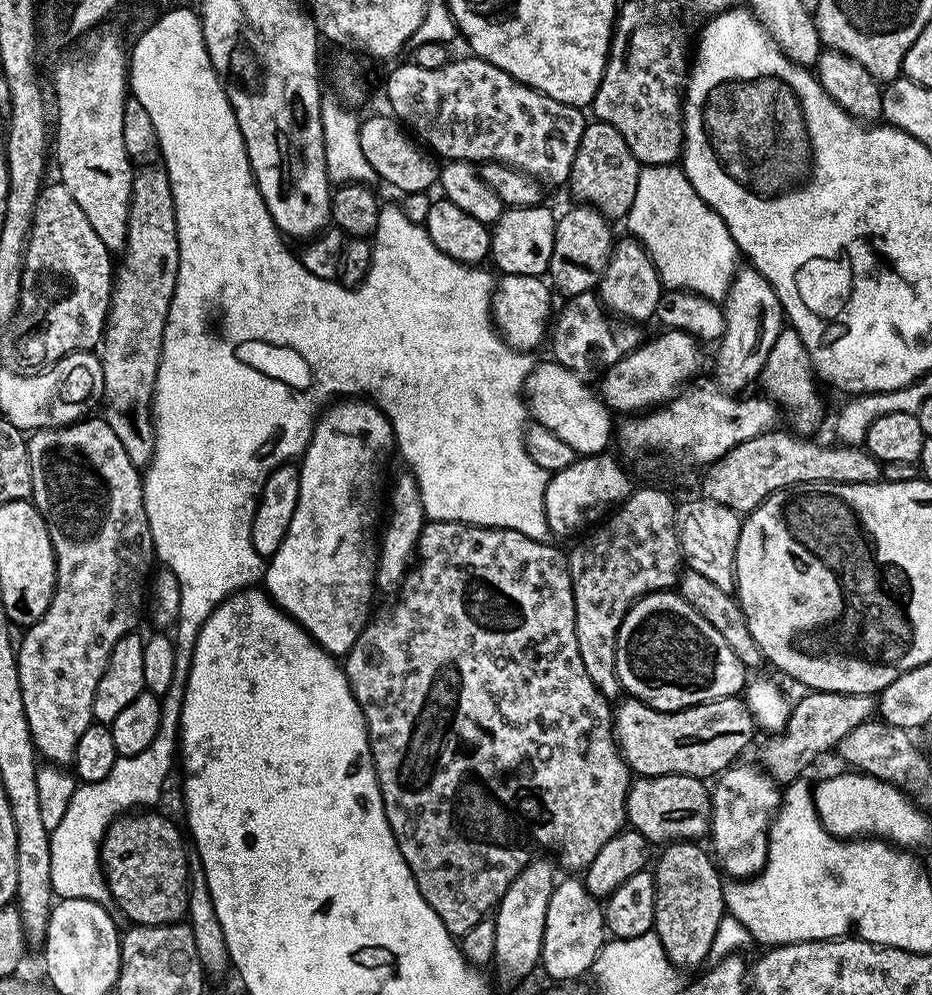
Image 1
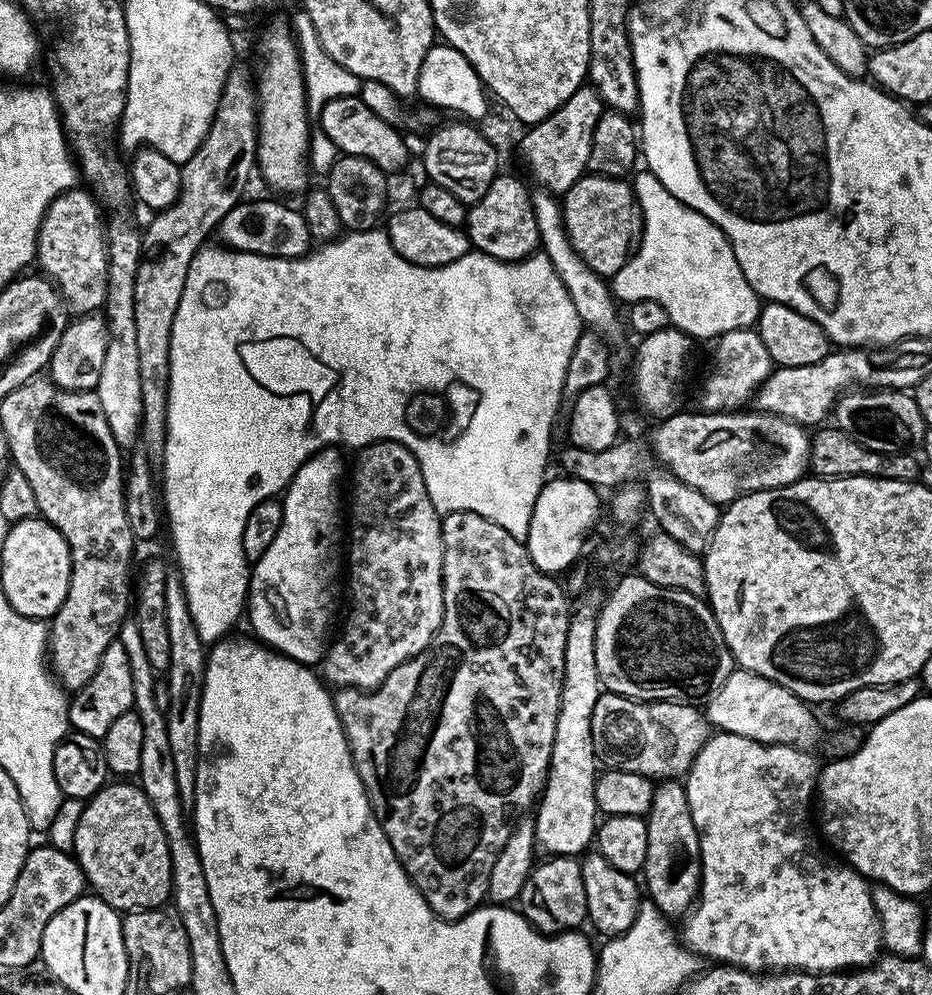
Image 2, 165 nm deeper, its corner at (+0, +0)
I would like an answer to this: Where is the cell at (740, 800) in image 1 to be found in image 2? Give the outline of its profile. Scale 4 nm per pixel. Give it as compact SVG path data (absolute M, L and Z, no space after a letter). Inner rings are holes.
M717 731L709 737L694 758L692 768L686 775L684 789L700 843L700 895L691 911L683 917L682 943L705 961L731 964L738 968L746 968L749 972L764 974L769 970L842 972L863 968L877 959L882 948L882 939L880 919L876 915L875 904L872 901L873 889L869 881L851 864L835 855L832 857L824 853L825 845L814 827L814 793L822 764L812 755L811 751L791 748L788 744L763 744L757 740L742 738L738 734Z

